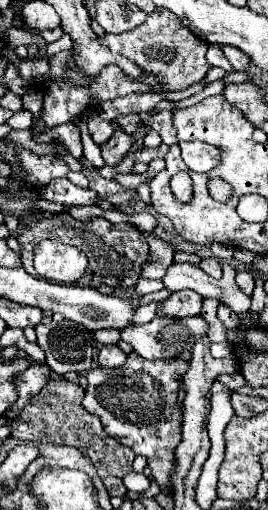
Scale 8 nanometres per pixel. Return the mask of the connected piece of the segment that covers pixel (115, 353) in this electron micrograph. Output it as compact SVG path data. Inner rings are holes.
M102 346L98 352L98 364L106 368L120 368L126 362L126 354L118 346Z

